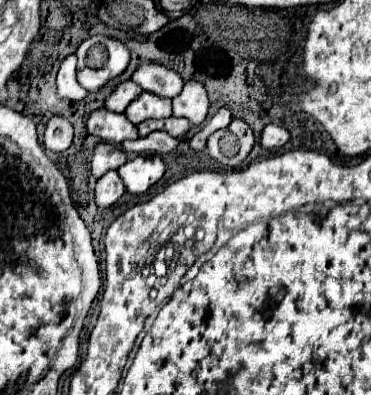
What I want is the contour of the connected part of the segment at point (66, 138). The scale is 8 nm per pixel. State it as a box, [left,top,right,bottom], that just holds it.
[45,115,73,153]

